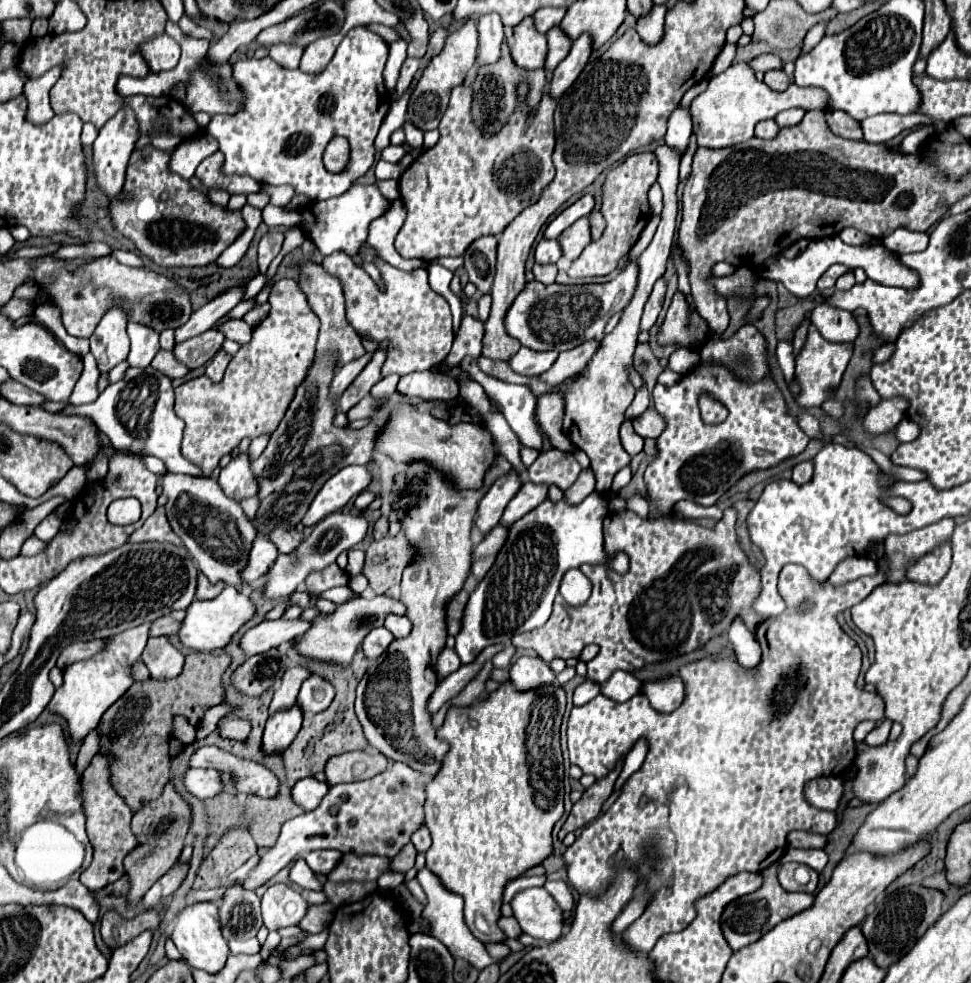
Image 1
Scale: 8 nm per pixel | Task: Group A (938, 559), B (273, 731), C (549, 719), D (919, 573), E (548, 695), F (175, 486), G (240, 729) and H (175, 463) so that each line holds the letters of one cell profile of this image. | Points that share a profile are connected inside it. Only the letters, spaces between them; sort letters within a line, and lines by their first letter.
A D
B
C E
F
G
H

